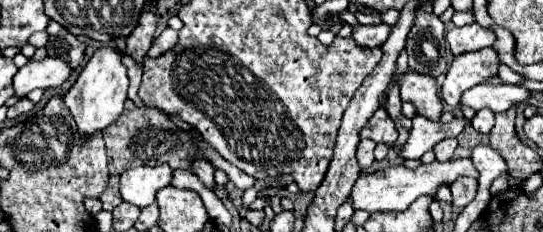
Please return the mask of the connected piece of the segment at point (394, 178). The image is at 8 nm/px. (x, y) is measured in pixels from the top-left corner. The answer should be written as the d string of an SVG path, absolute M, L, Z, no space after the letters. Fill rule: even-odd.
M457 159L457 161L447 161L447 163L439 163L433 161L429 165L421 165L417 169L407 169L405 165L399 167L387 167L387 169L379 169L373 171L369 175L359 175L359 179L355 181L351 193L349 193L349 201L353 203L353 209L363 209L367 213L387 213L387 211L403 211L407 209L417 197L421 195L435 195L437 187L447 183L451 185L451 181L455 181L461 175L469 175L469 177L479 177L475 165L471 163L471 159Z

